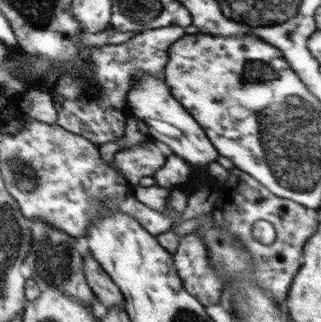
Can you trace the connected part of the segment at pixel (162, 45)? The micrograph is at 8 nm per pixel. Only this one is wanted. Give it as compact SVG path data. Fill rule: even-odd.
M171 25L137 33L120 45L93 47L87 57L90 67L85 72L61 74L49 89L57 111L56 123L98 146L123 138L127 118L133 115L129 92L135 76L144 72L165 78L164 71L170 62L170 47L185 34L184 28Z

